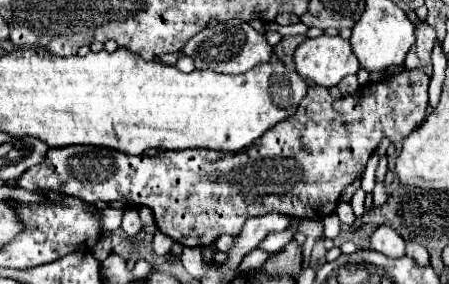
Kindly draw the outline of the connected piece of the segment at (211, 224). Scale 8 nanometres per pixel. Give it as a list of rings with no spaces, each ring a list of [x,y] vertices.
[[[421,69],[403,71],[401,75],[385,77],[389,81],[367,83],[359,87],[359,93],[333,99],[329,89],[319,85],[311,87],[301,101],[295,115],[279,125],[271,127],[255,145],[241,149],[239,153],[223,153],[213,149],[185,149],[185,151],[161,151],[155,157],[127,155],[123,151],[69,145],[63,149],[49,149],[43,163],[27,169],[17,181],[27,191],[57,191],[73,195],[85,203],[113,203],[121,201],[125,207],[149,207],[155,215],[155,223],[161,233],[169,235],[175,243],[187,247],[207,247],[217,241],[219,235],[239,235],[245,221],[271,211],[295,217],[295,219],[323,219],[337,207],[343,189],[363,173],[369,155],[389,135],[393,143],[403,141],[427,113],[427,87],[429,77]]]

